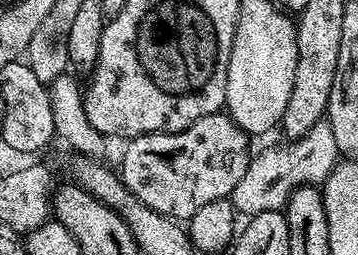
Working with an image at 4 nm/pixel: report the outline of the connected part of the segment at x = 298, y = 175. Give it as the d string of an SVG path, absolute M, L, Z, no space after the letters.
M327 118L320 120L299 139L281 142L281 145L273 144L252 155L247 173L243 174L239 185L235 186L235 190L229 197L233 203L233 209L246 217L282 211L295 189L322 185L340 158L329 120Z

